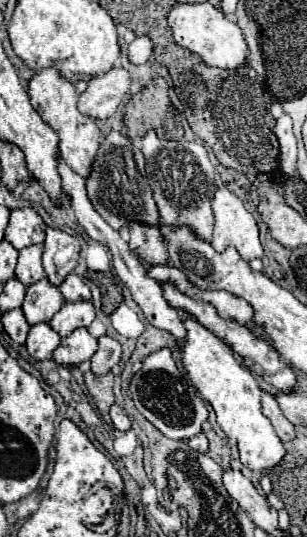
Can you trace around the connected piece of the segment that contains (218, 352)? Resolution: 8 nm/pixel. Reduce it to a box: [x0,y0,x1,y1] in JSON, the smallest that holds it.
[182,318,284,472]

